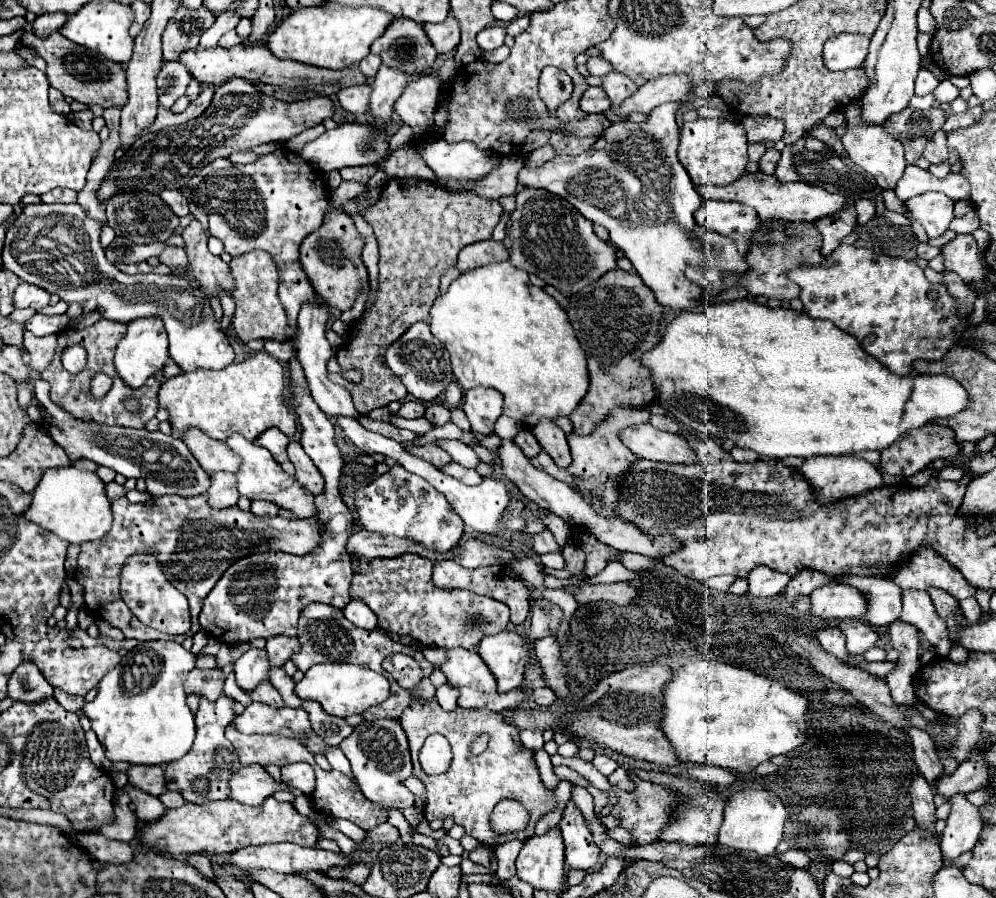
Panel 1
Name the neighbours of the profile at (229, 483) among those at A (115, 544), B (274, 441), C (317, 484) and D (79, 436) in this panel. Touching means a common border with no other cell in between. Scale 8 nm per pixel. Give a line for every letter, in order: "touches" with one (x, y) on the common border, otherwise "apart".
A: touches (216, 507)
B: apart
C: apart
D: touches (208, 485)

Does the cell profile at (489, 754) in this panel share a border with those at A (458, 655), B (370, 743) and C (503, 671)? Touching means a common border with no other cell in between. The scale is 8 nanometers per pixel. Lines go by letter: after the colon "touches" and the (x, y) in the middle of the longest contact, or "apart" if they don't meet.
A: touches (479, 708)
B: touches (408, 745)
C: apart

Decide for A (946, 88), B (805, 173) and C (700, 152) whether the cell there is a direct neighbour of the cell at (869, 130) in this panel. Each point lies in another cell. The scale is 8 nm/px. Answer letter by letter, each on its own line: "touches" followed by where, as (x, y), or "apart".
A: apart
B: touches (864, 170)
C: apart

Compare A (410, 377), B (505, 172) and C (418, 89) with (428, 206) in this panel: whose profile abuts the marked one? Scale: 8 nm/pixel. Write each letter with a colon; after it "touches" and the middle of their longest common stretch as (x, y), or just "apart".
A: touches (390, 345)
B: touches (466, 190)
C: apart

